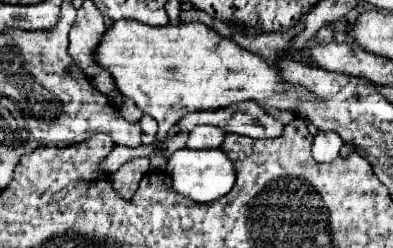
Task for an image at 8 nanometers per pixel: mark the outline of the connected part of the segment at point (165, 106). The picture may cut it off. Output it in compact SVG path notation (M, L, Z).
M120 19L120 21L116 21L114 25L112 25L112 29L108 29L106 33L104 33L104 37L102 37L102 41L100 41L100 45L98 45L98 49L96 49L96 61L104 67L104 69L108 69L110 73L112 73L112 77L114 77L114 81L116 81L116 87L120 89L120 93L124 95L124 97L128 97L128 99L132 99L146 115L150 115L150 117L154 117L156 121L158 121L158 132L157 138L160 141L164 141L166 139L166 133L168 133L168 127L172 127L174 123L178 123L186 113L190 113L190 111L216 111L216 109L220 109L220 107L224 107L224 105L230 105L230 103L236 103L236 101L256 101L258 105L262 105L264 109L278 109L278 111L294 111L294 105L292 105L292 101L296 101L296 107L298 107L298 103L302 103L302 101L314 101L314 93L308 93L308 89L302 89L300 85L290 85L290 83L284 83L282 81L282 77L280 77L280 67L276 65L276 63L268 63L264 57L260 57L260 55L254 55L254 53L250 53L250 51L246 51L246 49L242 49L238 43L234 43L232 39L226 39L226 37L220 37L214 29L210 29L210 27L206 27L206 25L202 25L202 23L180 23L180 25L164 25L164 27L150 27L150 25L144 25L144 23L138 23L138 21L130 21L130 19Z

